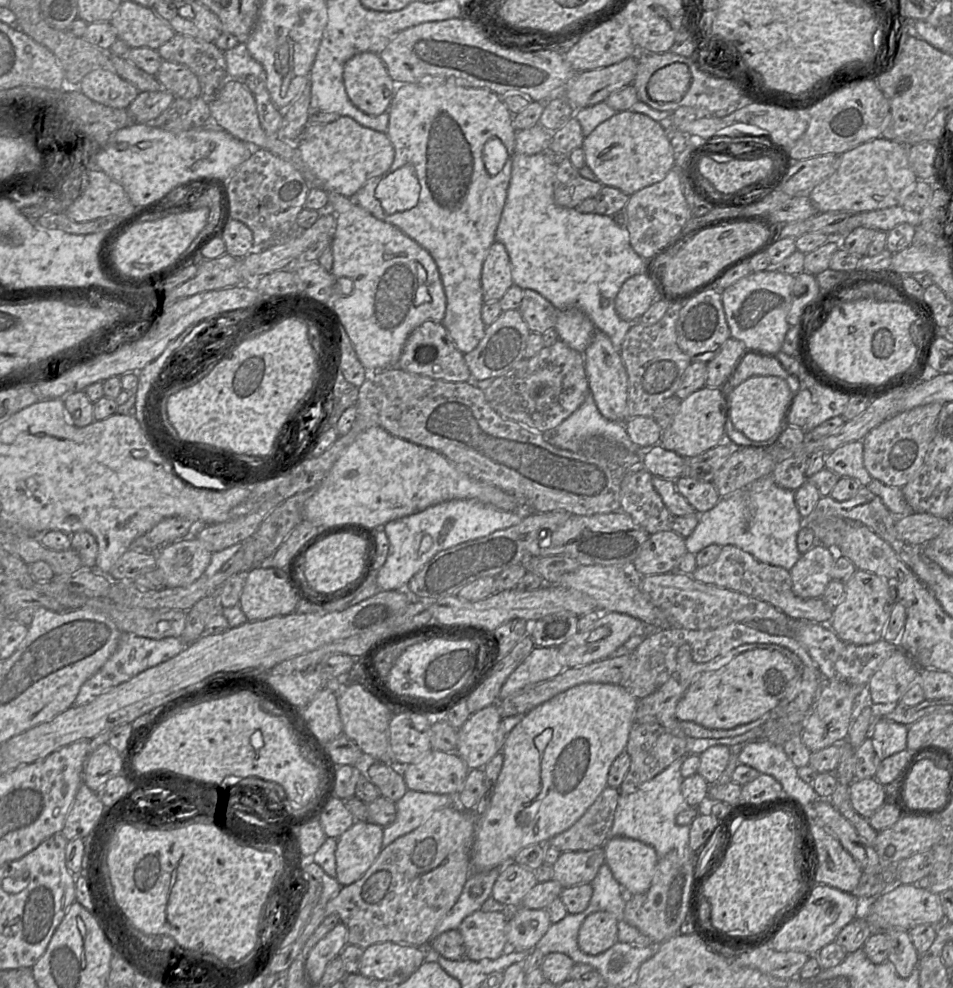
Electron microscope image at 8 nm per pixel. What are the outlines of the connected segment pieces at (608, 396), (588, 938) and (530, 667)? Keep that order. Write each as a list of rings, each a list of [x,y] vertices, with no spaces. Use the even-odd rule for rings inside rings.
[[[596,330],[583,357],[589,391],[599,412],[608,420],[624,422],[627,419],[628,377],[620,352],[603,332]]]
[[[604,911],[590,914],[578,933],[579,949],[590,956],[604,953],[617,942],[617,920],[612,914]]]
[[[535,646],[529,656],[509,675],[499,692],[499,700],[560,674],[565,668],[559,661],[558,647]]]

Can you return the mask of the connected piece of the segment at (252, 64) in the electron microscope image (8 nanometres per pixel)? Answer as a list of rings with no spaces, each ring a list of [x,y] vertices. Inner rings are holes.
[[[239,42],[234,48],[224,51],[228,78],[240,79],[247,75],[256,76],[266,82],[266,72],[248,52],[246,42]]]

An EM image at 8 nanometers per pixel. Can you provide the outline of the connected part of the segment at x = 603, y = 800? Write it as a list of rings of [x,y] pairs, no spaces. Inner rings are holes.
[[[607,786],[579,820],[552,837],[546,845],[561,852],[589,851],[603,847],[610,838],[618,798],[619,789]]]

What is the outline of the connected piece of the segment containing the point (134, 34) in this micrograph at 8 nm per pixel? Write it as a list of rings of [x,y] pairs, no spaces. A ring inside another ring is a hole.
[[[123,1],[110,23],[118,39],[124,41],[130,49],[146,47],[157,50],[176,34],[153,8],[132,1]]]

